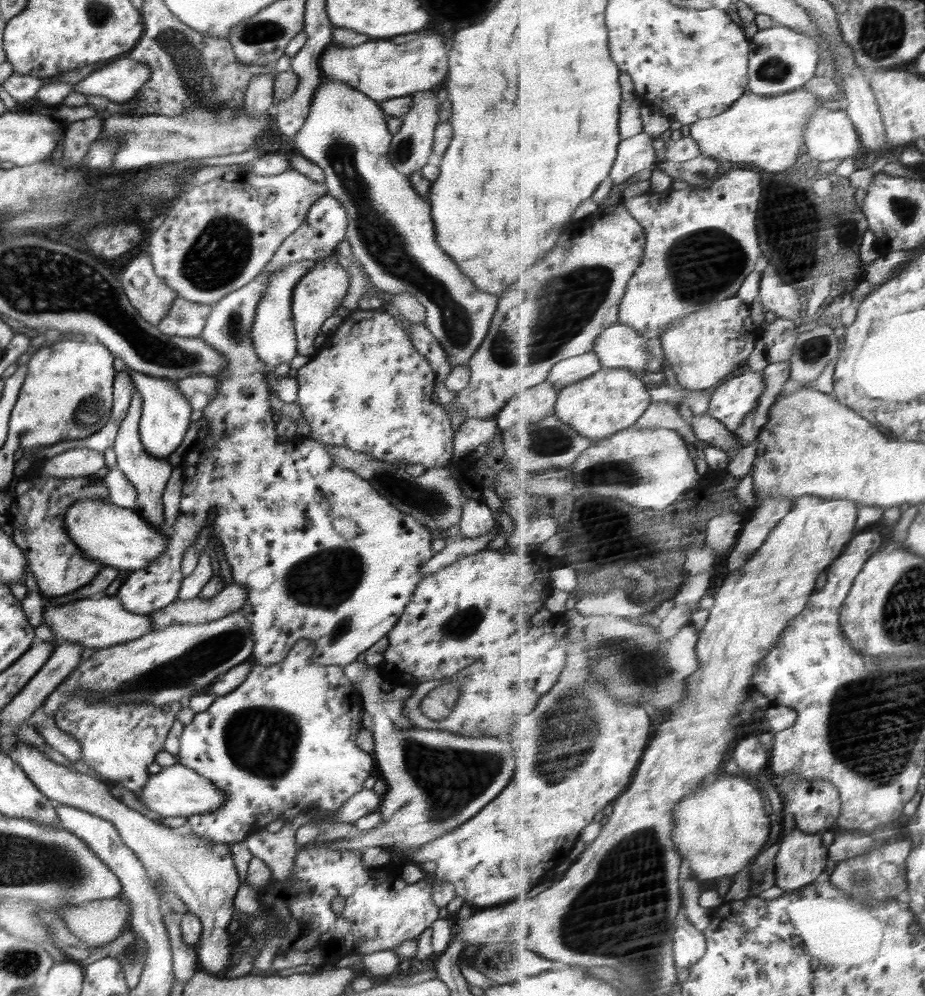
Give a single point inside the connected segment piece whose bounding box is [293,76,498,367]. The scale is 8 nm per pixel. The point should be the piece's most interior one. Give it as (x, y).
(392, 235)

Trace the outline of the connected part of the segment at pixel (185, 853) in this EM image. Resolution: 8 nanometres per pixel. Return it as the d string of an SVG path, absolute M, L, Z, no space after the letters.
M18 742L8 753L46 799L78 808L116 826L122 843L134 852L149 872L160 874L164 883L188 906L189 912L200 920L202 935L196 946L199 968L216 976L220 976L222 971L226 973L234 954L232 935L228 933L227 926L233 920L234 897L241 883L231 846L199 837L187 829L177 831L159 821L150 820L115 798L104 782L57 764L33 745Z

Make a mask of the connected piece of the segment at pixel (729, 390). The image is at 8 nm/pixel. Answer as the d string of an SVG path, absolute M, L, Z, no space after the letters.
M747 371L720 385L712 398L709 413L732 431L745 424L746 417L761 405L766 392L765 371Z

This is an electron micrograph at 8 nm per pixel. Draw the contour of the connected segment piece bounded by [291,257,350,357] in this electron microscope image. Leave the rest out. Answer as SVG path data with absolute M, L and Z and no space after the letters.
M322 257L316 259L315 262L316 265L295 283L291 301L291 312L295 322L297 354L310 357L314 357L318 350L313 347L313 343L321 333L320 328L323 322L331 317L336 309L342 305L343 298L350 286L348 269L342 267L336 259Z

